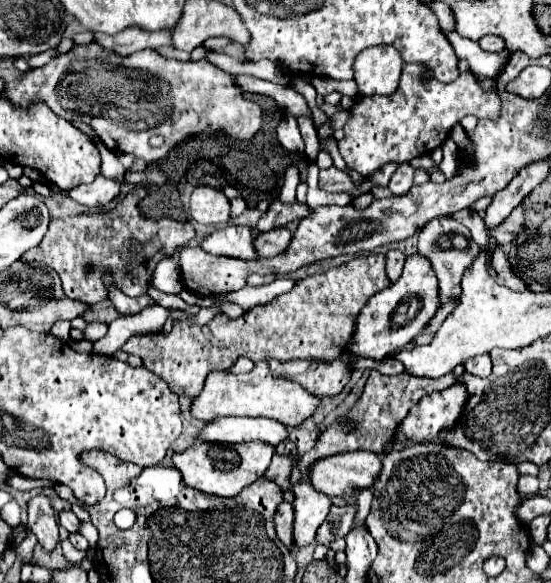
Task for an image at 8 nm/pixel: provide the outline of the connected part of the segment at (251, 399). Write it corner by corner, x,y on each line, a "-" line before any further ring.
266,361
254,365
250,373
234,375
228,371
214,371
206,377
204,389
198,397
194,397
190,405
192,417
212,423
218,417
270,417
286,423
288,427
302,425
318,407
318,399
310,395
298,383
284,383
280,379
270,379
270,371
266,371

